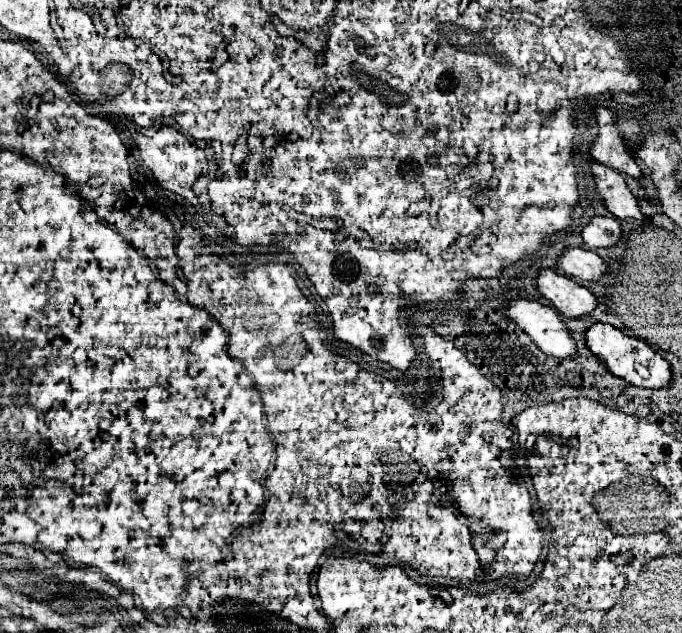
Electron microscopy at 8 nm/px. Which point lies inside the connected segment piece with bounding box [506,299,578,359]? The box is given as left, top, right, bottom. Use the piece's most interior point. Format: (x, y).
(543, 323)

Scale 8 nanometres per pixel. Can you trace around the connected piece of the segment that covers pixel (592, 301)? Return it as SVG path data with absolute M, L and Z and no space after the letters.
M544 269L538 275L538 291L564 315L570 319L580 319L592 315L598 299L592 291L576 283L574 279L560 275L552 269Z

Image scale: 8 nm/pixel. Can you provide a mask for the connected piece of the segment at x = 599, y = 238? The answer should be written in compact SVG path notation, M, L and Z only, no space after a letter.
M594 217L582 231L582 239L592 249L608 249L622 239L622 225L614 217Z

